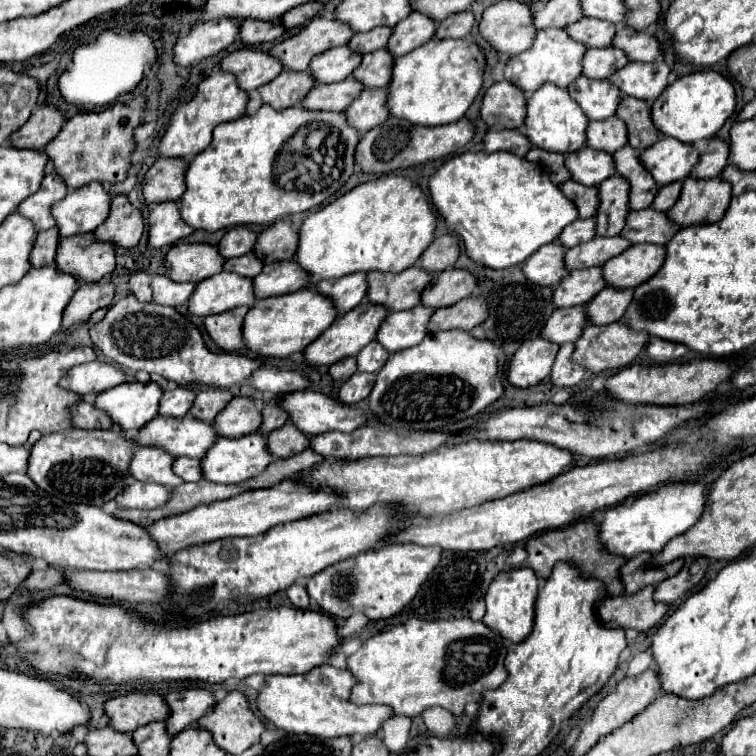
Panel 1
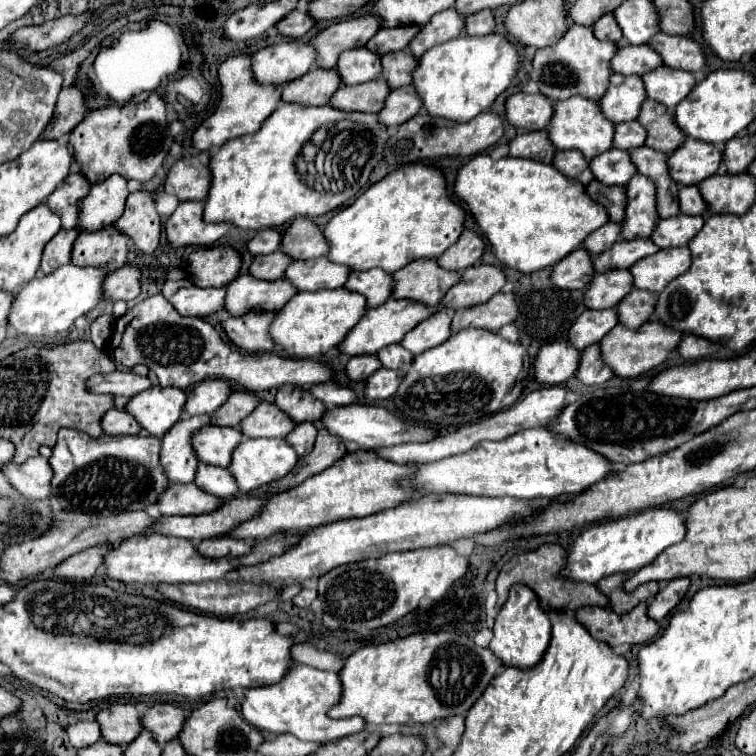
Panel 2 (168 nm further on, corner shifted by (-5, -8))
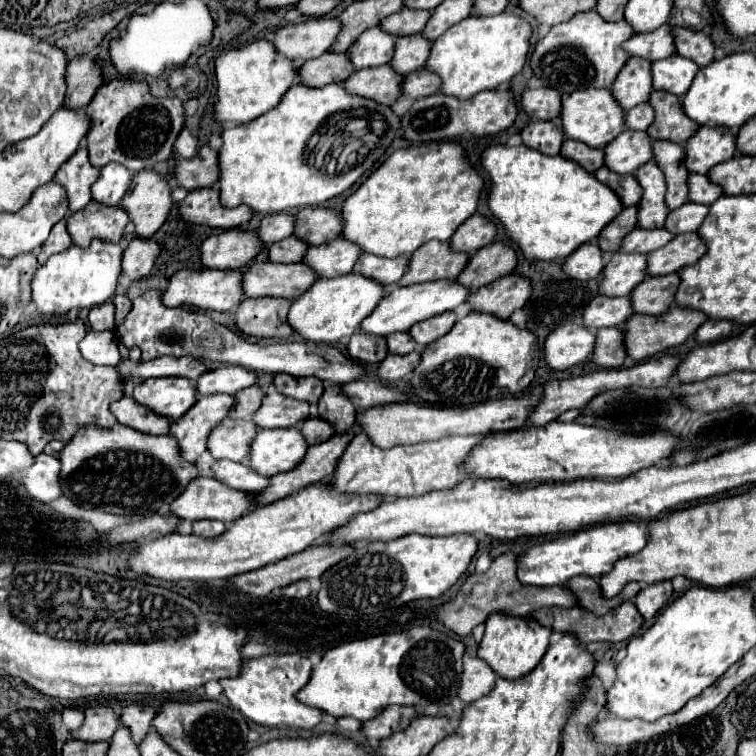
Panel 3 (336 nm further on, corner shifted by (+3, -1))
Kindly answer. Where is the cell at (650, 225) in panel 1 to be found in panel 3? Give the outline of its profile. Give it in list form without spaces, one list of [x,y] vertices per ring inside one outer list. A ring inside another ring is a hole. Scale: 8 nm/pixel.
[[[685,203],[679,209],[671,211],[667,221],[665,221],[665,229],[673,235],[679,233],[691,233],[697,231],[699,225],[703,223],[705,215],[707,215],[707,205],[699,205],[699,203]]]

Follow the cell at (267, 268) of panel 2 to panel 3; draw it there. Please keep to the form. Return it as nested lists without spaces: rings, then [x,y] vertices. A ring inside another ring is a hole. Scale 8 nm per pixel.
[[[287,237],[269,247],[269,261],[273,263],[297,263],[307,251],[307,243],[297,237]]]

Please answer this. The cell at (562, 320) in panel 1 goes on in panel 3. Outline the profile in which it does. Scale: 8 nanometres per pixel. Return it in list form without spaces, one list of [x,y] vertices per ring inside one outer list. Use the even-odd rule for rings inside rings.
[[[597,295],[583,313],[583,325],[589,331],[597,331],[601,327],[621,327],[627,317],[633,315],[629,297],[603,297]]]

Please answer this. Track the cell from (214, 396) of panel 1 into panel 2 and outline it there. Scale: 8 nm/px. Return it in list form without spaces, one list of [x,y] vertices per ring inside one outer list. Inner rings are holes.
[[[233,392],[233,396],[213,414],[213,424],[217,426],[239,426],[259,404],[253,392]]]

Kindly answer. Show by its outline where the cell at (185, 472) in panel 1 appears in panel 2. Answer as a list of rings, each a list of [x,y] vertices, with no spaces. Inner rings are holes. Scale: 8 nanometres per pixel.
[[[199,464],[195,484],[199,488],[205,488],[205,492],[213,492],[215,496],[221,496],[225,500],[239,494],[239,486],[237,486],[235,478],[231,476],[231,472],[227,468],[219,468],[219,466]]]

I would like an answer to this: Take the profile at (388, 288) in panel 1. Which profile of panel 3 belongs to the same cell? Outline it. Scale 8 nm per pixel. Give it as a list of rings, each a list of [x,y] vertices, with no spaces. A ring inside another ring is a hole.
[[[429,241],[421,245],[417,253],[413,253],[413,257],[409,259],[409,267],[401,277],[399,285],[455,279],[463,271],[467,259],[469,259],[467,253],[453,253],[449,249],[449,243]]]

